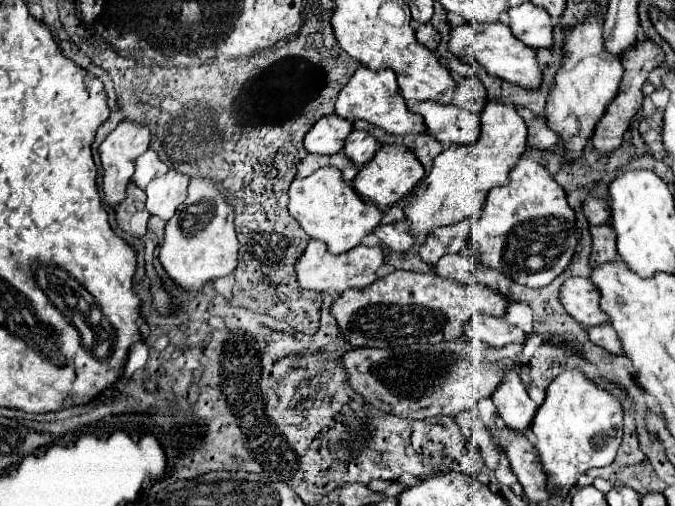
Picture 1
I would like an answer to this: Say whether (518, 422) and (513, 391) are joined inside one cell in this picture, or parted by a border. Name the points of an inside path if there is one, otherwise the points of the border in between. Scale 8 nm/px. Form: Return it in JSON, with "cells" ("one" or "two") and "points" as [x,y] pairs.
{"cells":"one","points":[[510,407]]}

